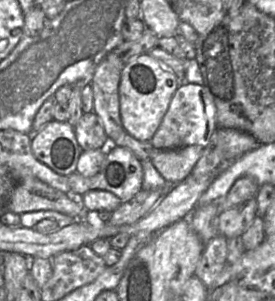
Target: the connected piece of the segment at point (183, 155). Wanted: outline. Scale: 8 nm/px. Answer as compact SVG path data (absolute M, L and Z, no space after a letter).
M188 146L176 150L155 150L151 162L170 185L186 180L203 155L204 148Z

